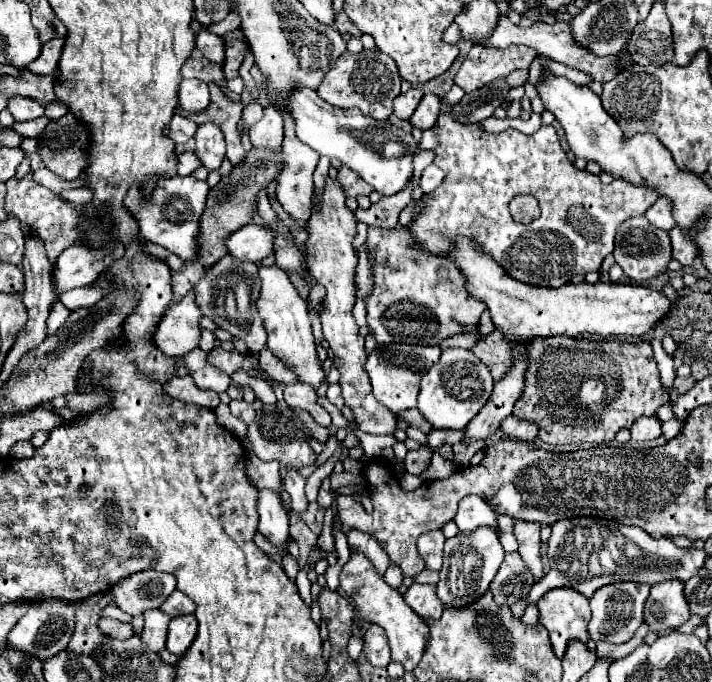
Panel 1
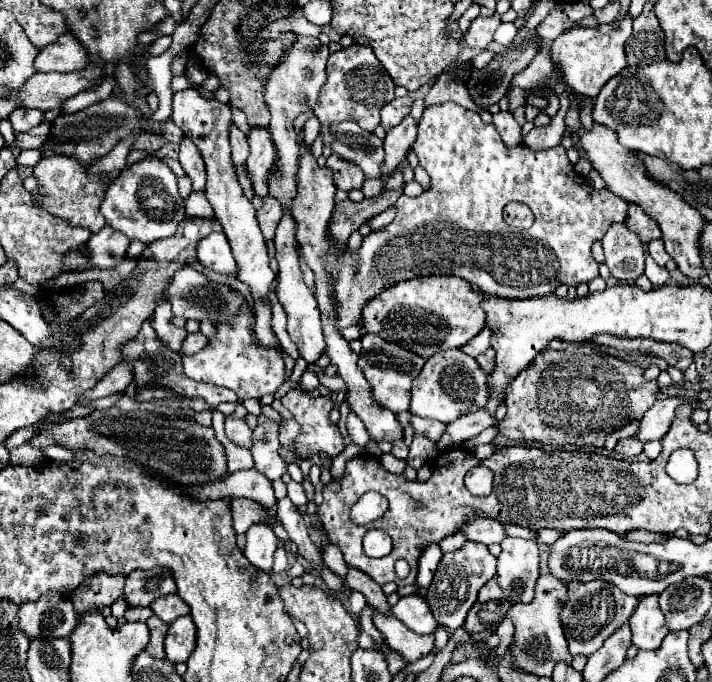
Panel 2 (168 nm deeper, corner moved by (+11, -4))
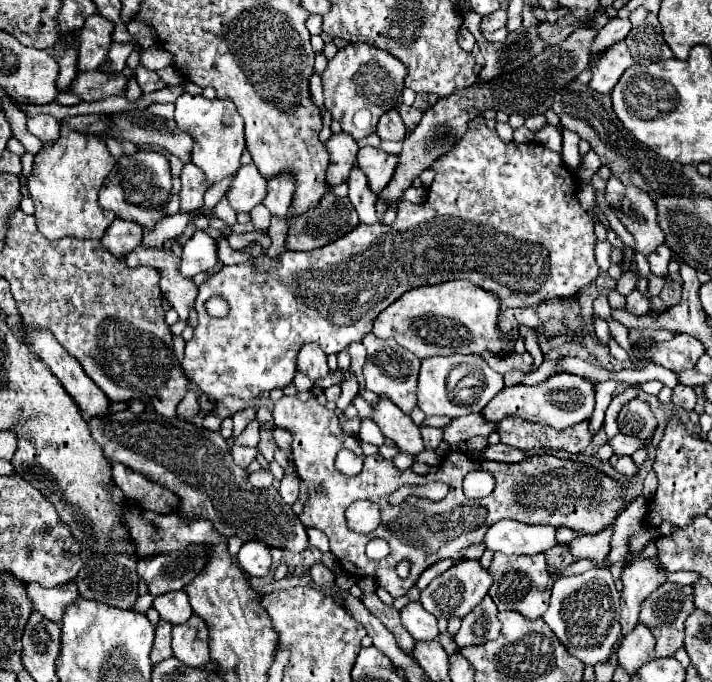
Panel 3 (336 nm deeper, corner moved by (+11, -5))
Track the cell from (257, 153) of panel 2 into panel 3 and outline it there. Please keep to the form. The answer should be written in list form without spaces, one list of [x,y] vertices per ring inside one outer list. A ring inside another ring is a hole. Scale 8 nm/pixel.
[[[254,164],[240,166],[234,176],[232,190],[228,192],[230,206],[236,212],[250,212],[264,200],[266,194],[266,178],[260,178],[260,172]]]

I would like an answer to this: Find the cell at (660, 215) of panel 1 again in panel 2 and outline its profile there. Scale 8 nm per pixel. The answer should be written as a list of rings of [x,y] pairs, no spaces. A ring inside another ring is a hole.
[[[636,203],[628,205],[628,215],[624,219],[624,225],[632,233],[636,233],[642,243],[648,243],[652,239],[660,239],[660,227],[656,225],[656,221],[650,215],[646,215],[640,207],[636,207]]]

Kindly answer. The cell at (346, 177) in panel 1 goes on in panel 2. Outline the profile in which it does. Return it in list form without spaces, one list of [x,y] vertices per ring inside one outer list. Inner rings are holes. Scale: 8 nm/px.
[[[334,153],[328,157],[326,165],[332,169],[332,179],[338,189],[350,191],[350,189],[362,187],[364,173],[360,173],[360,169],[356,169],[356,165],[348,165],[348,161],[340,161],[340,157],[336,157]]]

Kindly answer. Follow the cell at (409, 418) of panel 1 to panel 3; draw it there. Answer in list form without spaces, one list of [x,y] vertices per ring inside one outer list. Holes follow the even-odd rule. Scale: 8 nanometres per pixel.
[[[468,414],[452,418],[450,424],[444,426],[442,430],[444,430],[444,442],[448,446],[456,446],[458,442],[464,442],[472,436],[488,436],[490,432],[496,430],[496,426],[488,426],[488,422],[480,418],[480,414]]]

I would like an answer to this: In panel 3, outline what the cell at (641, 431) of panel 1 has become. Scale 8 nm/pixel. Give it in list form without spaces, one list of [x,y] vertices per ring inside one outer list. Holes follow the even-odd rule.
[[[612,454],[610,462],[612,462],[612,466],[614,466],[616,470],[620,470],[620,472],[622,472],[622,474],[626,474],[626,476],[634,476],[634,474],[638,472],[638,468],[636,468],[636,464],[634,464],[632,456],[620,456],[620,454]]]

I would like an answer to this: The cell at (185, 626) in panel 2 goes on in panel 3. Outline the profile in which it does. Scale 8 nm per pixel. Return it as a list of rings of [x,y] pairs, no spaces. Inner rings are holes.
[[[196,614],[172,630],[172,650],[178,660],[186,666],[202,666],[210,662],[208,658],[208,628],[204,620]]]

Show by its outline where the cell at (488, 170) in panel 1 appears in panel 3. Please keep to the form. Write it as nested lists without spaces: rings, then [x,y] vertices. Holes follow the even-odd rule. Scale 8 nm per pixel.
[[[476,116],[468,122],[468,128],[464,132],[464,136],[444,154],[440,156],[434,164],[432,170],[436,172],[434,182],[428,190],[428,196],[422,204],[412,204],[408,200],[400,200],[398,208],[396,208],[396,222],[390,226],[384,224],[358,224],[356,230],[348,232],[346,236],[338,238],[336,242],[330,242],[328,246],[322,246],[318,250],[312,252],[290,252],[286,250],[280,260],[270,260],[268,256],[264,258],[256,258],[256,266],[252,266],[250,262],[246,264],[238,264],[238,266],[224,266],[218,274],[210,276],[198,292],[196,298],[196,312],[198,312],[198,328],[194,330],[192,340],[186,342],[186,354],[182,360],[182,368],[186,372],[186,376],[204,392],[208,394],[212,400],[222,400],[224,396],[238,396],[242,400],[252,400],[256,398],[260,392],[264,390],[274,390],[274,388],[284,388],[286,384],[292,382],[294,372],[296,372],[296,356],[298,350],[308,344],[308,342],[316,342],[322,346],[322,350],[326,350],[326,354],[338,354],[344,348],[348,348],[350,342],[360,342],[364,334],[368,334],[372,330],[372,322],[374,318],[388,308],[394,300],[398,300],[404,292],[418,288],[418,286],[426,286],[426,284],[440,284],[440,282],[448,282],[448,280],[468,280],[480,288],[484,288],[486,292],[496,294],[496,298],[500,300],[502,306],[506,308],[526,308],[526,306],[540,306],[550,298],[572,298],[576,296],[582,288],[586,288],[588,284],[592,284],[598,278],[598,264],[594,260],[594,246],[596,246],[596,234],[594,234],[594,220],[590,218],[590,214],[586,210],[582,210],[576,194],[578,194],[578,180],[576,176],[562,164],[562,158],[558,152],[536,144],[536,142],[502,142],[496,134],[496,130],[490,130],[486,126],[484,116]],[[212,296],[220,296],[228,302],[230,312],[224,318],[212,318],[206,312],[206,302]]]

